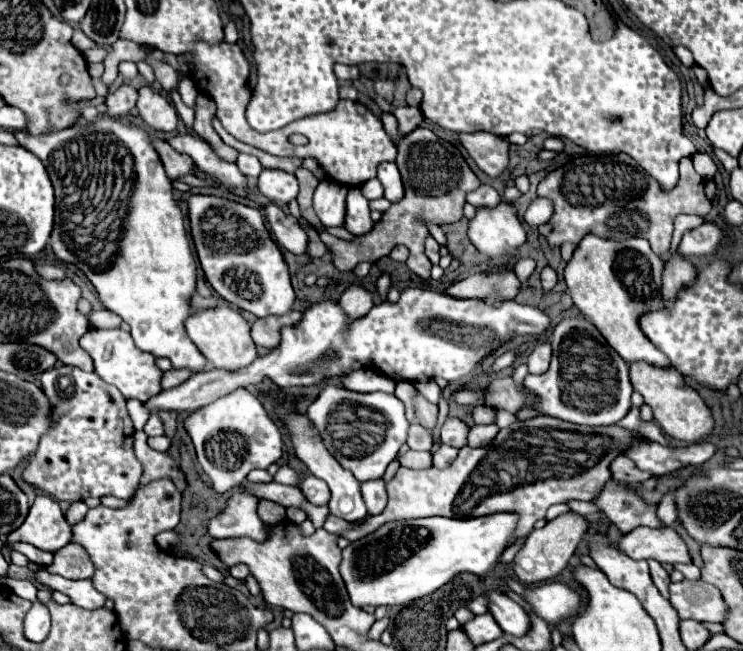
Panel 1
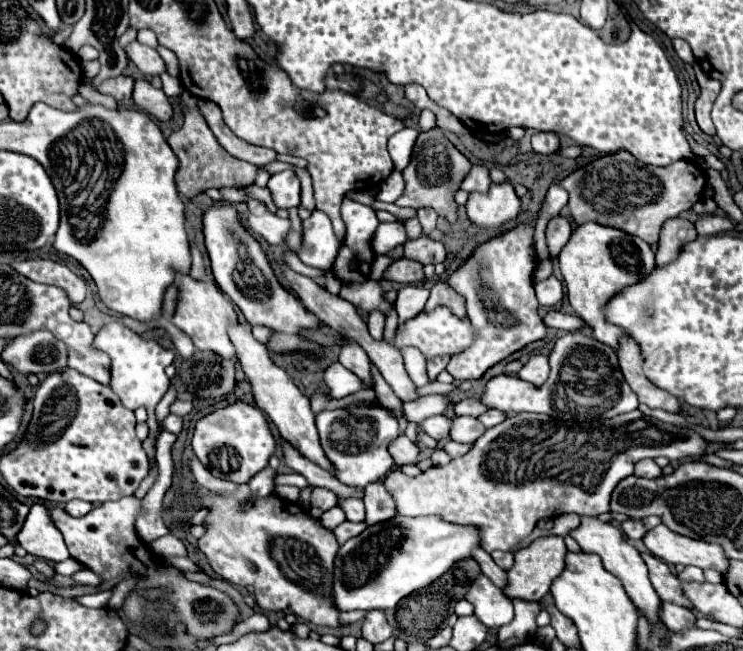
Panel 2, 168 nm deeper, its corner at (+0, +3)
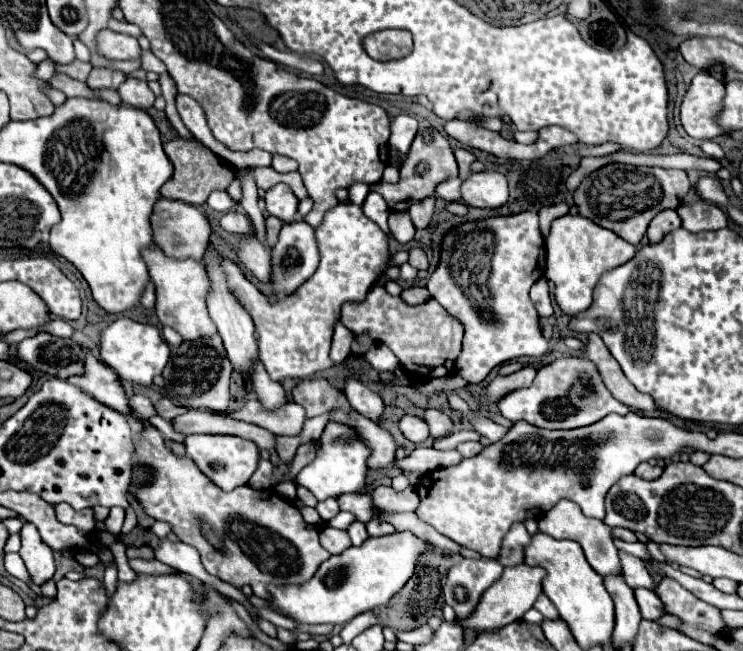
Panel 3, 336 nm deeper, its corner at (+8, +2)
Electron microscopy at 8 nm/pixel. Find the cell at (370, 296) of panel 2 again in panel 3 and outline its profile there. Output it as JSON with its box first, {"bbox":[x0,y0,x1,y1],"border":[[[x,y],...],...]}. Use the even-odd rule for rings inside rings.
{"bbox":[341,284,463,378],"border":[[[375,284],[361,304],[345,304],[341,322],[355,336],[369,334],[373,342],[389,346],[411,378],[427,378],[433,368],[455,364],[461,352],[463,328],[437,304],[437,300],[431,298],[419,306],[411,306],[399,296],[391,296],[381,284]]]}

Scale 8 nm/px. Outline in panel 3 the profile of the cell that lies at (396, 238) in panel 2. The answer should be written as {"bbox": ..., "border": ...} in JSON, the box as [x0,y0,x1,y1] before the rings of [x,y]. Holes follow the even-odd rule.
{"bbox":[363,192,389,234],"border":[[[369,192],[365,202],[363,202],[363,212],[369,220],[373,220],[375,224],[379,224],[381,230],[385,230],[389,234],[387,228],[387,218],[389,218],[389,206],[385,204],[385,200],[377,194],[377,192]]]}

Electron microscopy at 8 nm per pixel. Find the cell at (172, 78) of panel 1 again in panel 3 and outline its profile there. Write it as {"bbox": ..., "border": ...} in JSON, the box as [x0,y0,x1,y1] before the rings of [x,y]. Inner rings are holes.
{"bbox":[95,28,141,60],"border":[[[109,28],[97,32],[95,46],[97,46],[97,52],[107,60],[137,60],[141,54],[137,38],[129,34],[113,32]]]}

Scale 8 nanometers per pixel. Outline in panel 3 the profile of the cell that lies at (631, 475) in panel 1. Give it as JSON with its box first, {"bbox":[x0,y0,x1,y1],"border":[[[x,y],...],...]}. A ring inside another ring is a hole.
{"bbox":[635,462,663,480],"border":[[[641,462],[641,464],[637,466],[637,470],[635,470],[635,474],[637,474],[639,478],[645,478],[645,480],[657,480],[657,478],[661,476],[661,472],[663,472],[661,466],[651,466],[651,464],[647,464],[647,462]]]}

